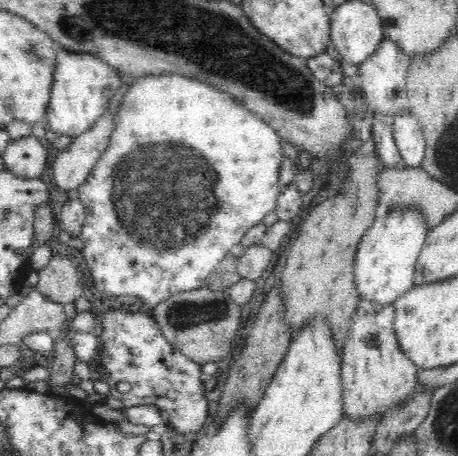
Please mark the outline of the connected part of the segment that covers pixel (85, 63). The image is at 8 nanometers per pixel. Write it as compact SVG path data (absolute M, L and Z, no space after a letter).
M60 49L56 53L56 73L50 92L50 99L45 111L44 122L47 129L54 133L69 135L74 138L88 131L94 122L108 109L108 101L117 94L120 87L118 73L88 53L68 53Z

